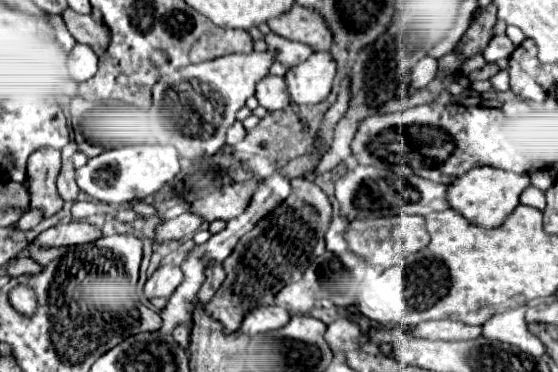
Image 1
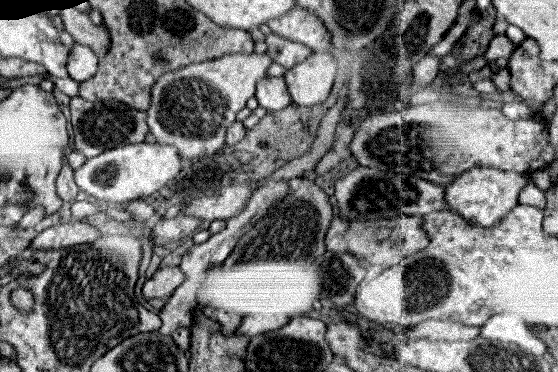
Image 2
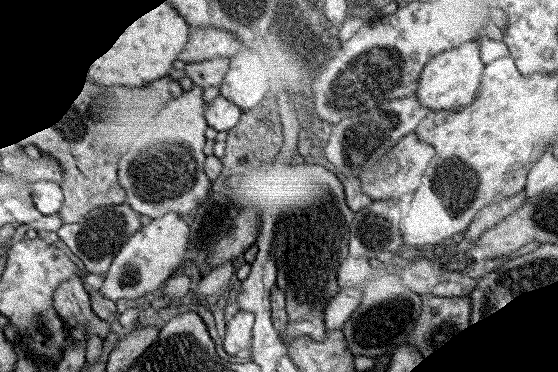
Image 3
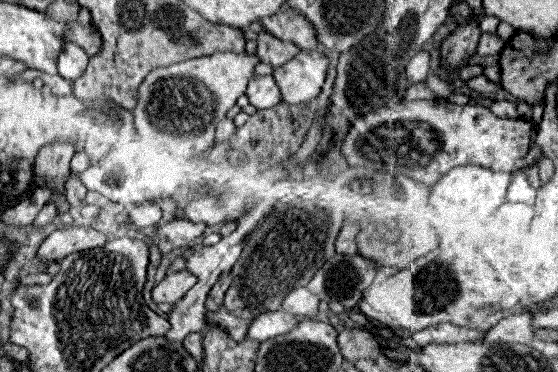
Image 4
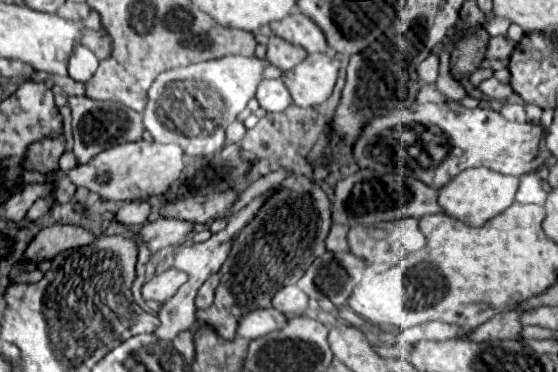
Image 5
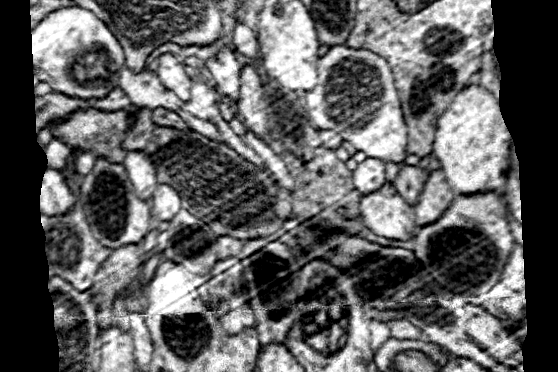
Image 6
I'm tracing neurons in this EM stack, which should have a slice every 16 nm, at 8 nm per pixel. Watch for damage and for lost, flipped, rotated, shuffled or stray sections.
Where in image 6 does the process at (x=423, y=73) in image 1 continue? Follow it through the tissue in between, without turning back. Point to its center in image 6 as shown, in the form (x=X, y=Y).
(x=401, y=329)

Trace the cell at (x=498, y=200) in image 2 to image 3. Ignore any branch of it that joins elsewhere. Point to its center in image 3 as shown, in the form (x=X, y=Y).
(x=451, y=80)

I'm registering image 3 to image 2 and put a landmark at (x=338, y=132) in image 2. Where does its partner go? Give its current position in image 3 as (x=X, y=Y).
(x=297, y=108)

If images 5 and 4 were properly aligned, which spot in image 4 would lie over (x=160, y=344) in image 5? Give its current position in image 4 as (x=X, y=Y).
(x=170, y=347)

